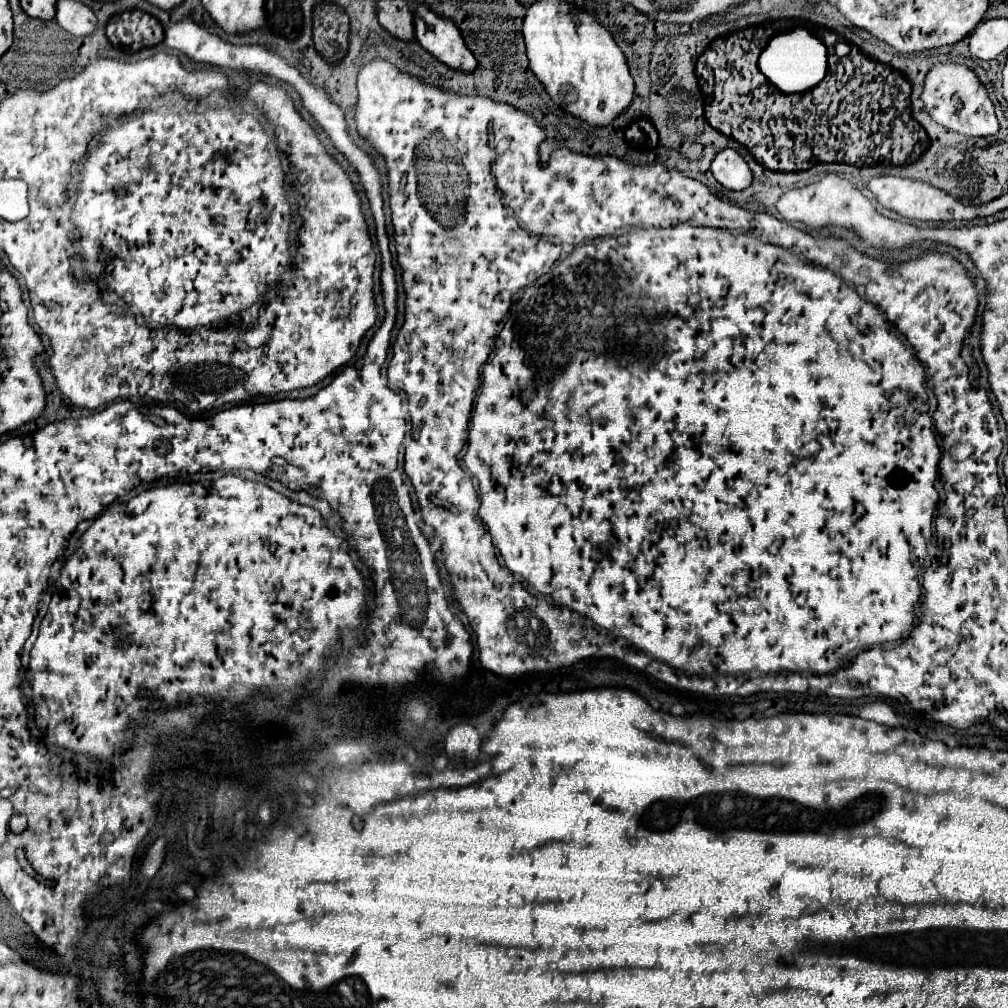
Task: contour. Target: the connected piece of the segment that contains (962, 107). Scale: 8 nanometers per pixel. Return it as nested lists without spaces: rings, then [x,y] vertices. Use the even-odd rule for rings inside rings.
[[[939,63],[933,65],[925,79],[925,91],[923,101],[929,111],[929,115],[943,127],[951,129],[969,137],[987,137],[995,135],[999,131],[999,121],[993,111],[993,103],[981,85],[981,81],[975,77],[971,69],[959,63]]]

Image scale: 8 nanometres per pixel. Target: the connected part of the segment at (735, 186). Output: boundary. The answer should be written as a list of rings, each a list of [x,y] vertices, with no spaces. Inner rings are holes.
[[[719,151],[711,163],[713,177],[731,191],[743,191],[751,185],[751,169],[737,151]]]

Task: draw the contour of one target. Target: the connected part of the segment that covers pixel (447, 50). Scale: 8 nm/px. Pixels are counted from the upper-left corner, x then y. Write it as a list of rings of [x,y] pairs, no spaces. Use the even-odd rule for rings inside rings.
[[[419,5],[415,13],[415,37],[435,59],[445,63],[449,69],[461,73],[473,73],[477,69],[477,61],[467,49],[455,23],[431,13],[423,5]]]

